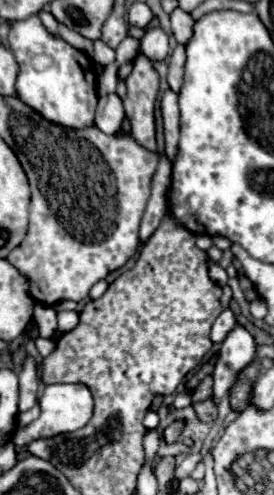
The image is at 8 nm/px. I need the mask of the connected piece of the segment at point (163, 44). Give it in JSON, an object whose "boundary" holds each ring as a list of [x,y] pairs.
{"boundary":[[[150,27],[146,29],[146,35],[142,37],[142,47],[140,51],[152,59],[152,61],[162,61],[168,55],[168,35],[164,33],[162,27]]]}

